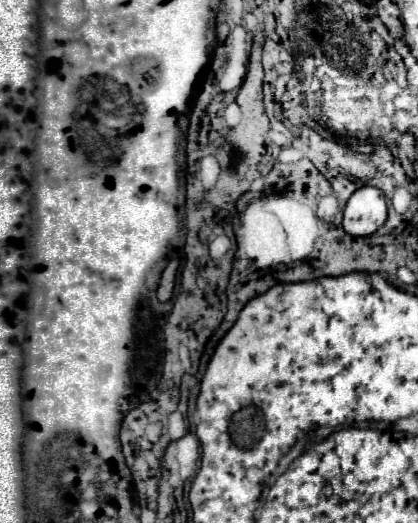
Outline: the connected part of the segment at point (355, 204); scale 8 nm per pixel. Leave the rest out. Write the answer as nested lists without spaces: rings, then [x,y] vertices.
[[[360,187],[344,207],[344,229],[350,235],[366,237],[386,221],[386,197],[376,187]]]

